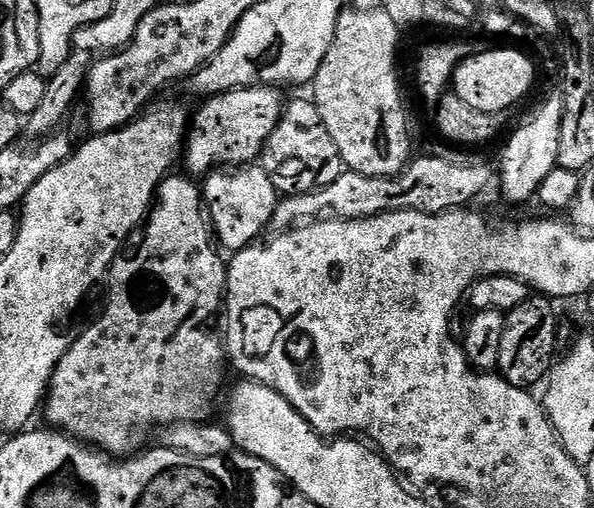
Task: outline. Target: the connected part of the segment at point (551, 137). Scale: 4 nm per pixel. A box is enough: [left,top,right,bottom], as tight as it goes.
[497,93,563,203]

